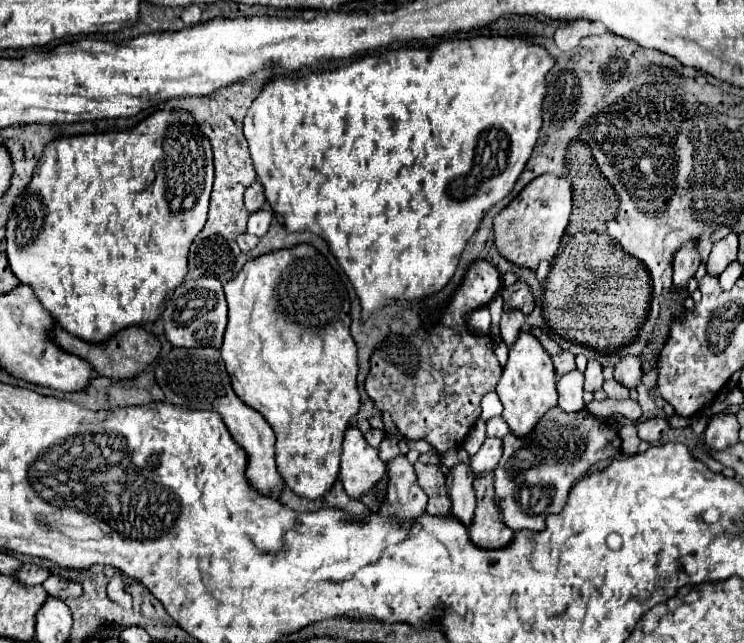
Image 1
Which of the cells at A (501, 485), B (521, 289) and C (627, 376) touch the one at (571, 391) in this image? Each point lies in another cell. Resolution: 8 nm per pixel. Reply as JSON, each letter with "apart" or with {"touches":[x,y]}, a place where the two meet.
{"A":{"touches":[568,411]},"B":"apart","C":"apart"}

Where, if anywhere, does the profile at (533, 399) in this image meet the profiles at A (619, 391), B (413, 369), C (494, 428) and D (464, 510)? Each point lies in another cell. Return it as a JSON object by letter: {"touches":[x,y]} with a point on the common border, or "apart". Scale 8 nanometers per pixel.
{"A":"apart","B":{"touches":[499,378]},"C":{"touches":[505,422]},"D":"apart"}

